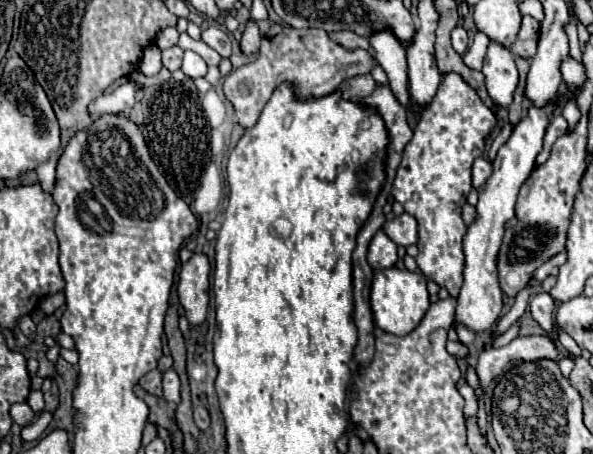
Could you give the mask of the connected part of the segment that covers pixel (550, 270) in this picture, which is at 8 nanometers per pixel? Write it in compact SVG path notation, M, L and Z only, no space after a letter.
M557 254L557 256L553 256L553 258L547 260L541 268L537 268L533 276L539 278L539 280L545 280L547 276L557 276L557 270L565 264L565 258L567 258L565 254Z

